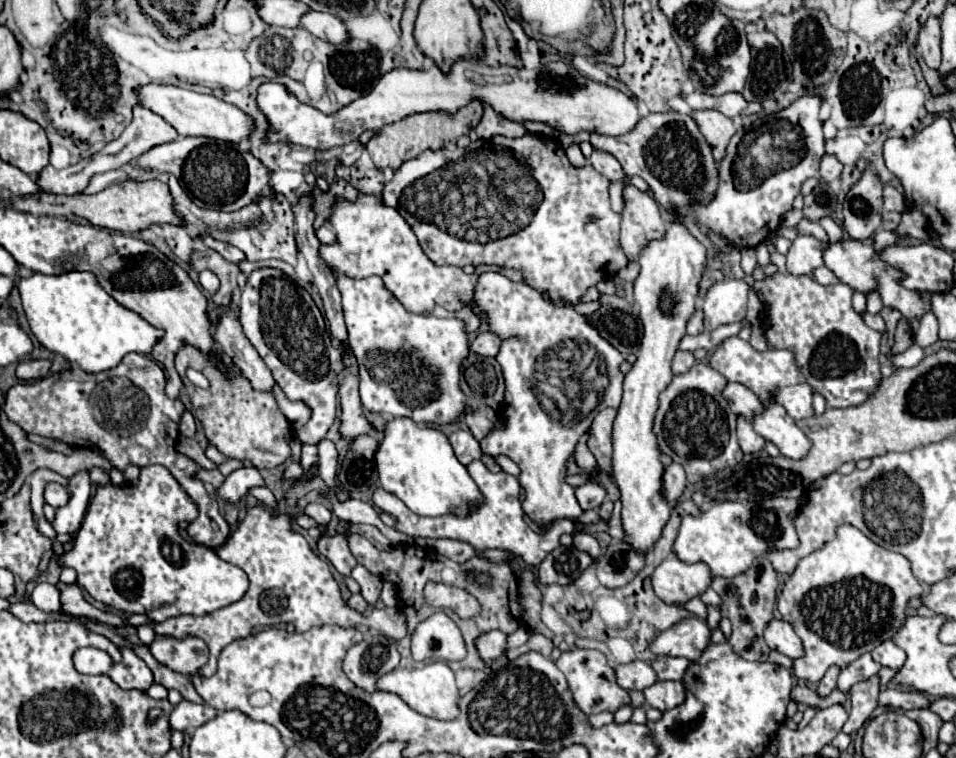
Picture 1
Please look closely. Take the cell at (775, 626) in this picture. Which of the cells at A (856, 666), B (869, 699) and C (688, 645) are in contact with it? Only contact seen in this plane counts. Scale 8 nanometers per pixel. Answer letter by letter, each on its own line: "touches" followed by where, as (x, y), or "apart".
A: apart
B: apart
C: apart

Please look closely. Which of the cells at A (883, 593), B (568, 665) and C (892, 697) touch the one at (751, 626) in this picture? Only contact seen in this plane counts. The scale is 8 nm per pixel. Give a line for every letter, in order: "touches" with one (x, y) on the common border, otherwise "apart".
A: touches (776, 600)
B: apart
C: apart

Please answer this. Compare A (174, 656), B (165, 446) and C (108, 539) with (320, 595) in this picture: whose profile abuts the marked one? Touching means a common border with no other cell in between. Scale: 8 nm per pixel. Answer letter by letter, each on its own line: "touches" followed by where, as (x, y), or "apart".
A: touches (194, 636)
B: touches (225, 540)
C: touches (223, 606)

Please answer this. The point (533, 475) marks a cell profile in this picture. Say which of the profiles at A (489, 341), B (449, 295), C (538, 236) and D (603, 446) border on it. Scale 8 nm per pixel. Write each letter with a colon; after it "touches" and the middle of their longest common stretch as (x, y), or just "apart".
A: touches (498, 336)
B: touches (473, 290)
C: touches (532, 287)
D: touches (598, 412)

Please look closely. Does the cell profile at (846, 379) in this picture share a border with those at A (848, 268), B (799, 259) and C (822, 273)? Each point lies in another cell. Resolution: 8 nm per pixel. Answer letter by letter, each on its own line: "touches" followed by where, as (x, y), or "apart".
A: touches (849, 285)
B: touches (798, 275)
C: touches (823, 284)

